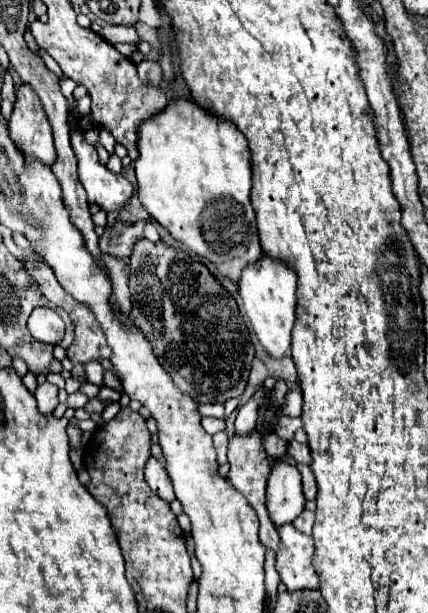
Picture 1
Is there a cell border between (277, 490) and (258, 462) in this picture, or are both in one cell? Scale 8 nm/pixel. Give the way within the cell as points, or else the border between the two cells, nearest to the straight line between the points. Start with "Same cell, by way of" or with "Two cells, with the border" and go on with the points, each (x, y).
Two cells, with the border (273, 465), (270, 477), (268, 478), (265, 503), (270, 520), (276, 525), (277, 529)

